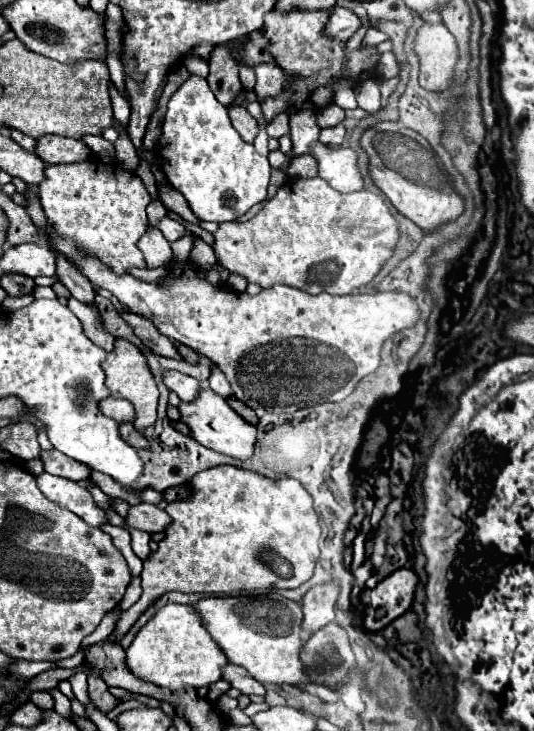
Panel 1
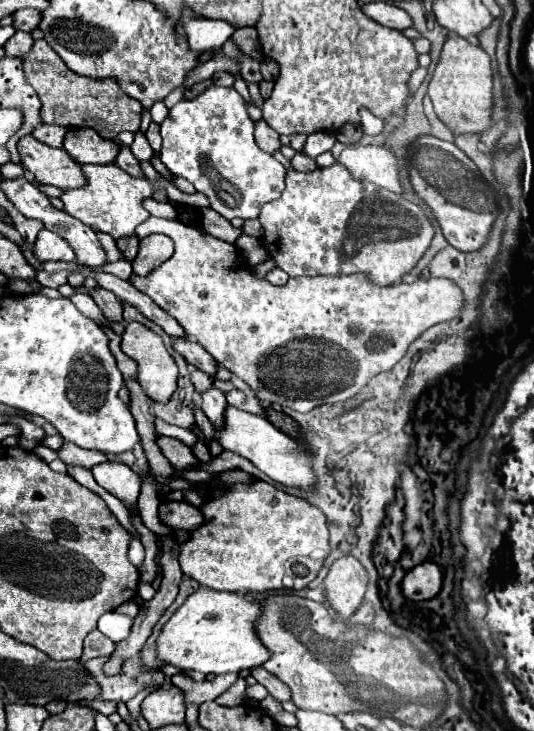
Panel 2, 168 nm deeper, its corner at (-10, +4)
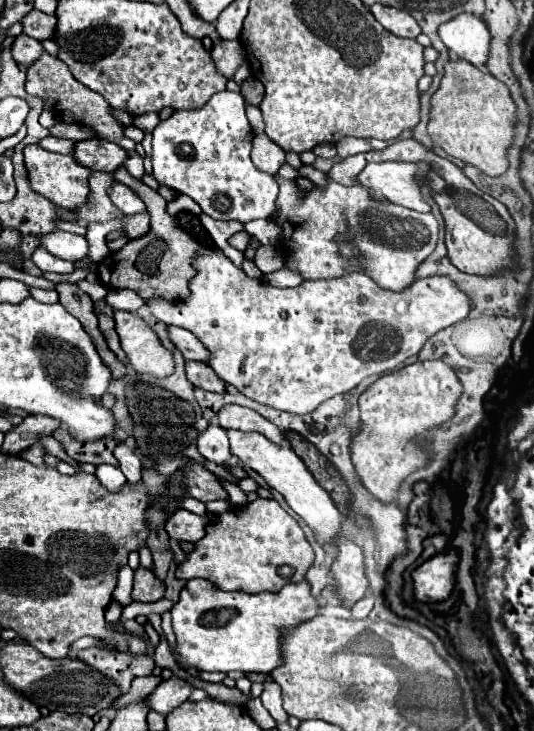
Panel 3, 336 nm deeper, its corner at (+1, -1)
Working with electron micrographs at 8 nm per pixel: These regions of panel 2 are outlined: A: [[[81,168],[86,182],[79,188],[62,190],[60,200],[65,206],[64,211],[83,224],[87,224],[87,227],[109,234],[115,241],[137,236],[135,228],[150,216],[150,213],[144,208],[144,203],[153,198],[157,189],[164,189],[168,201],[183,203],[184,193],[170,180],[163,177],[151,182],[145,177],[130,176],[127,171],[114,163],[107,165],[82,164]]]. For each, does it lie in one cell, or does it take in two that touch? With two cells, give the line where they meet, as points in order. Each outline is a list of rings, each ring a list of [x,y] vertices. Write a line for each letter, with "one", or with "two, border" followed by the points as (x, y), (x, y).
A: one

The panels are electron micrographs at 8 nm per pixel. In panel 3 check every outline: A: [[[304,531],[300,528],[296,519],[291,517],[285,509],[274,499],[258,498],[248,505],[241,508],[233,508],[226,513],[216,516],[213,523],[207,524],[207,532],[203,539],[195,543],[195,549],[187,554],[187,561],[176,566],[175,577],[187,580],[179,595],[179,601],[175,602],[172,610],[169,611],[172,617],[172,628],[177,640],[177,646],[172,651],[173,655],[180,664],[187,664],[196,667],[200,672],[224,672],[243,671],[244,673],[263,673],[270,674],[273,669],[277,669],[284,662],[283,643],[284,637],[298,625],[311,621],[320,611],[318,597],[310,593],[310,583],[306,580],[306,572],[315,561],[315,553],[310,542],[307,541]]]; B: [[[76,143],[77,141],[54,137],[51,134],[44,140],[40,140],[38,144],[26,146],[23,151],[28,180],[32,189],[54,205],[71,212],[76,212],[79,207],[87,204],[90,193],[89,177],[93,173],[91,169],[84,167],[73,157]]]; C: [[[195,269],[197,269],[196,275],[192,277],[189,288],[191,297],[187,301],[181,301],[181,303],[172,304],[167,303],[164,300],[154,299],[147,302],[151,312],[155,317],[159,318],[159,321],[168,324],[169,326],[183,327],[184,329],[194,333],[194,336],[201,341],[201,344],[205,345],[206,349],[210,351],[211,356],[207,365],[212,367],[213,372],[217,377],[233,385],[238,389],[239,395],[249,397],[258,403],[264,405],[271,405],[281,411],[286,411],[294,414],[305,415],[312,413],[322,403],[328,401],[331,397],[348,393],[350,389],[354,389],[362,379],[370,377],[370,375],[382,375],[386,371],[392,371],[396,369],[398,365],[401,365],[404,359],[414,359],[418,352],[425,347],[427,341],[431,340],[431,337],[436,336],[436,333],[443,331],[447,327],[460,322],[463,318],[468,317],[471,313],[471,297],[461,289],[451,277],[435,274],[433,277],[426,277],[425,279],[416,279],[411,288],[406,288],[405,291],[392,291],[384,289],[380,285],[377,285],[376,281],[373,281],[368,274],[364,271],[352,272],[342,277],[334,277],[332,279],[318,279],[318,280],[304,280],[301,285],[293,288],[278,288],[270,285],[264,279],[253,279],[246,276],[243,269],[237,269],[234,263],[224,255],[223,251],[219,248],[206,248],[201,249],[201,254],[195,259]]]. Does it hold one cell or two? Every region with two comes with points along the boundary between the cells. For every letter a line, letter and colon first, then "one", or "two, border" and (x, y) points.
A: two, border (305, 578), (289, 582), (275, 592), (224, 590), (203, 577), (187, 580)
B: two, border (36, 144), (47, 150), (72, 155)
C: one

